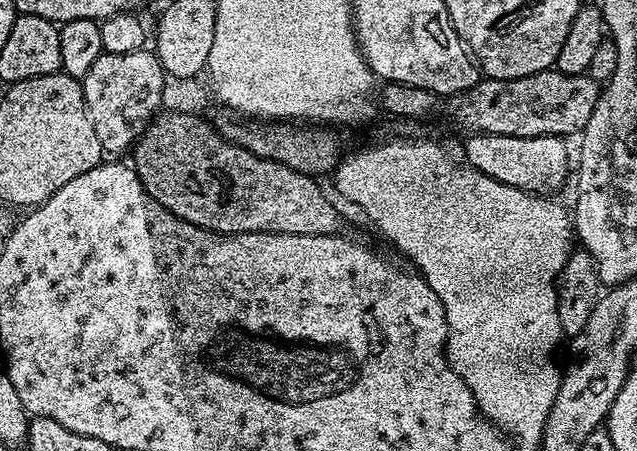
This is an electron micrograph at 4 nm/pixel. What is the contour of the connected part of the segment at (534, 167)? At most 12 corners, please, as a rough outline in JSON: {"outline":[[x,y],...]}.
{"outline":[[471,133],[466,166],[544,197],[567,179],[561,135]]}

